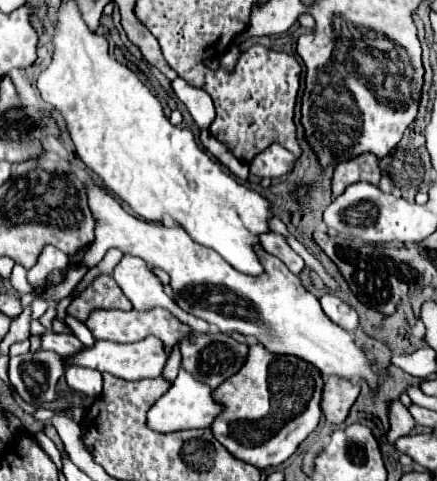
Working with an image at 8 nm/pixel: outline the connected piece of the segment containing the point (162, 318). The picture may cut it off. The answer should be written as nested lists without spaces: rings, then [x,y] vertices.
[[[151,309],[145,313],[137,313],[137,311],[97,311],[93,313],[93,317],[89,317],[89,321],[85,323],[89,327],[89,331],[95,335],[95,339],[109,339],[109,341],[117,341],[117,343],[129,343],[129,341],[139,341],[143,337],[153,335],[157,339],[161,339],[165,351],[173,351],[173,347],[185,337],[185,335],[193,335],[193,329],[185,323],[181,323],[177,317],[173,317],[167,309]]]

